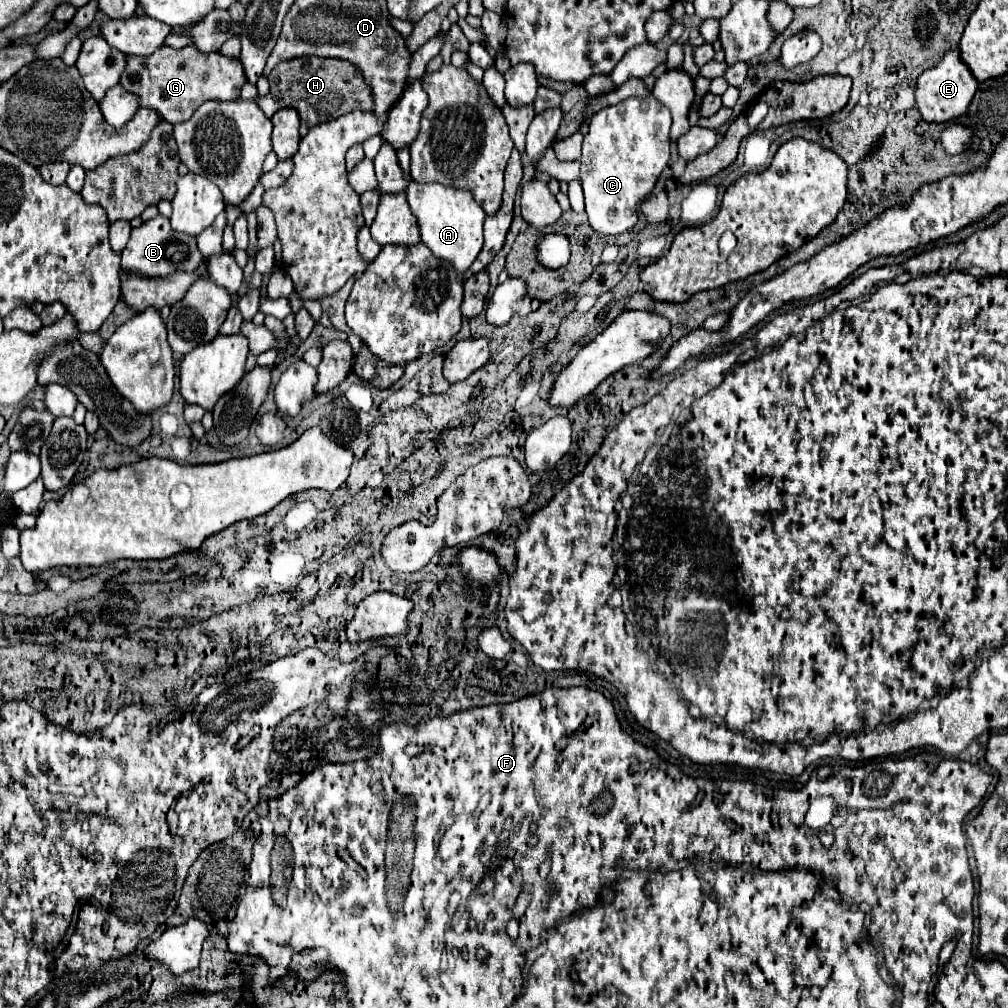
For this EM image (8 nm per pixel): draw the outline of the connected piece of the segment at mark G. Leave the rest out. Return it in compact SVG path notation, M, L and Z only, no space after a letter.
M162 46L152 56L146 56L146 58L144 56L128 56L128 66L124 70L124 78L120 78L120 84L130 94L138 96L140 106L156 110L170 124L188 120L196 112L196 108L206 100L236 100L236 98L240 98L240 88L244 82L246 82L246 76L244 76L244 68L238 58L228 58L218 52L206 54L206 52L200 52L196 46L186 46L180 50L170 48L170 46Z

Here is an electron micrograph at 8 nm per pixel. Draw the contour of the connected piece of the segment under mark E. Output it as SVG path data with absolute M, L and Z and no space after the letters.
M950 50L948 54L942 56L942 60L938 64L934 64L932 68L924 70L918 76L916 104L926 122L948 122L952 118L966 114L976 88L978 88L978 82L972 76L972 72L968 70L968 66L960 60L960 52Z

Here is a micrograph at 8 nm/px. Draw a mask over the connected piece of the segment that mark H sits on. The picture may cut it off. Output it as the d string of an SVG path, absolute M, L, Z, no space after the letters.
M300 56L286 62L280 62L270 74L270 92L266 96L258 96L260 110L272 118L280 108L296 108L300 116L300 136L312 126L328 122L332 118L340 118L352 110L372 112L372 94L360 74L350 62L338 58L320 58L320 56Z

